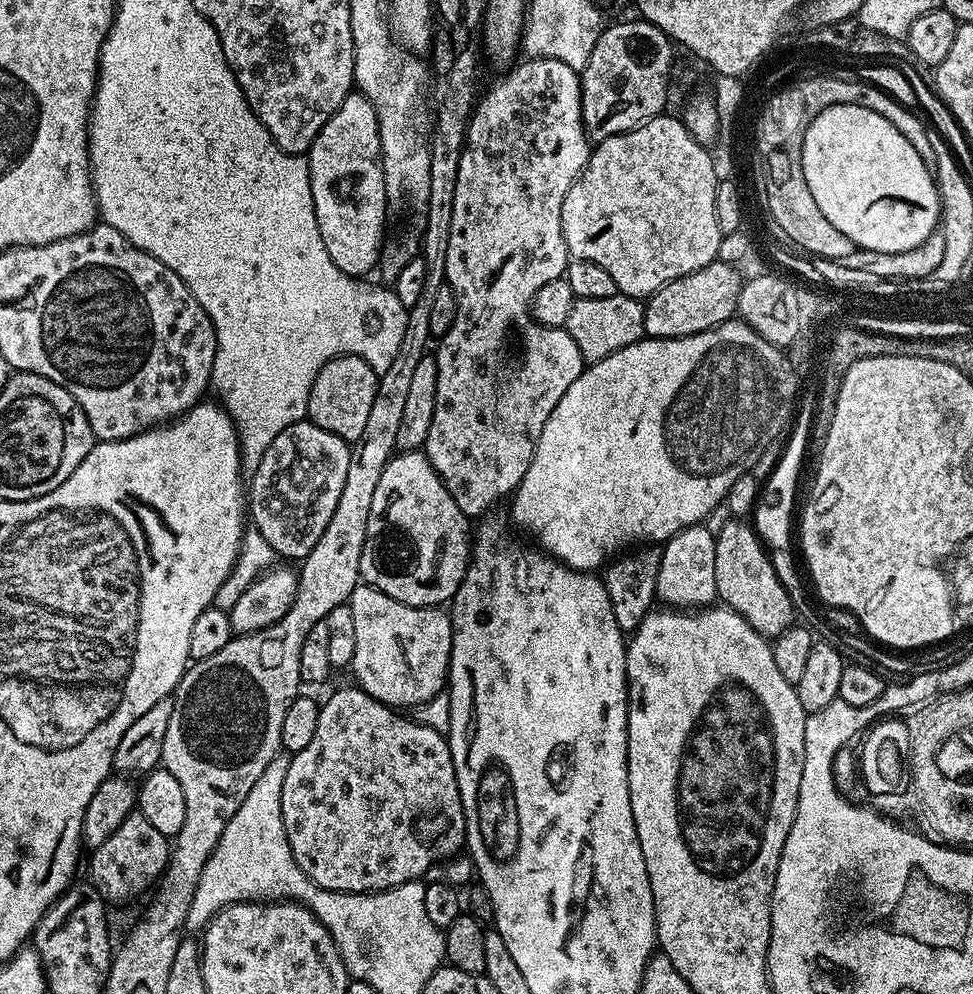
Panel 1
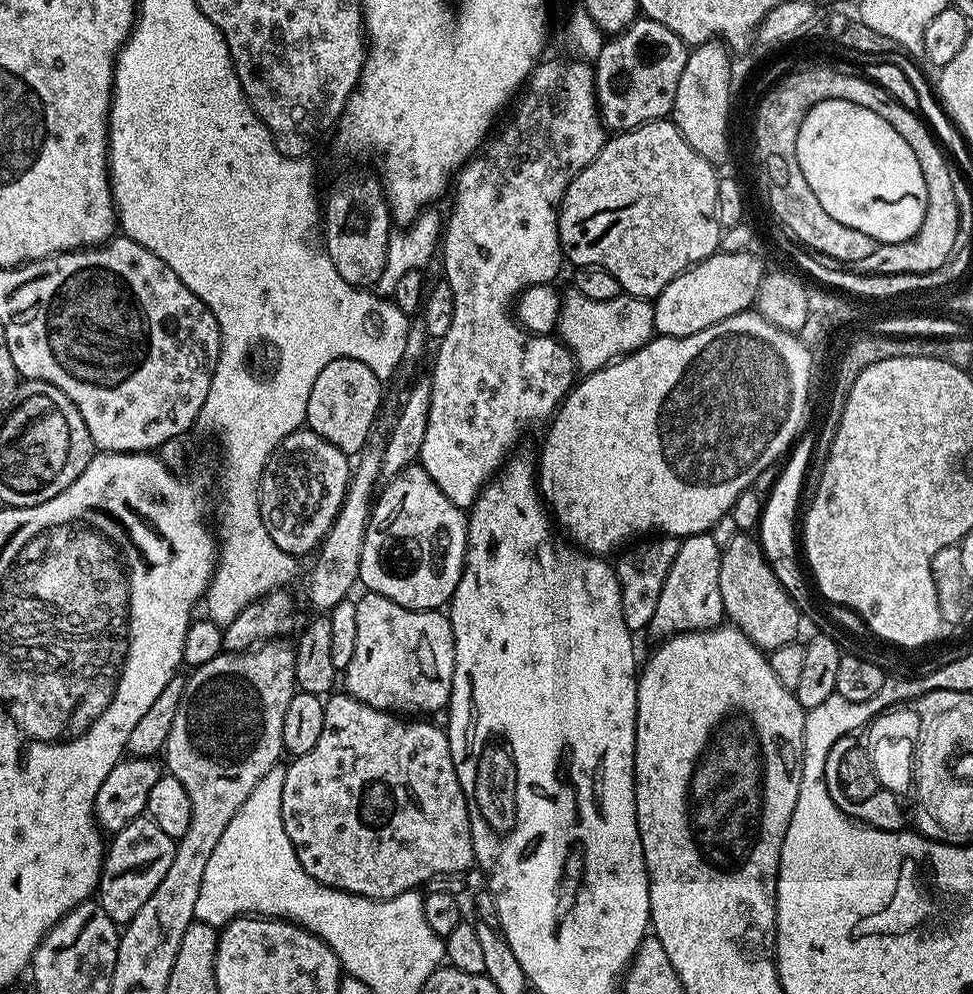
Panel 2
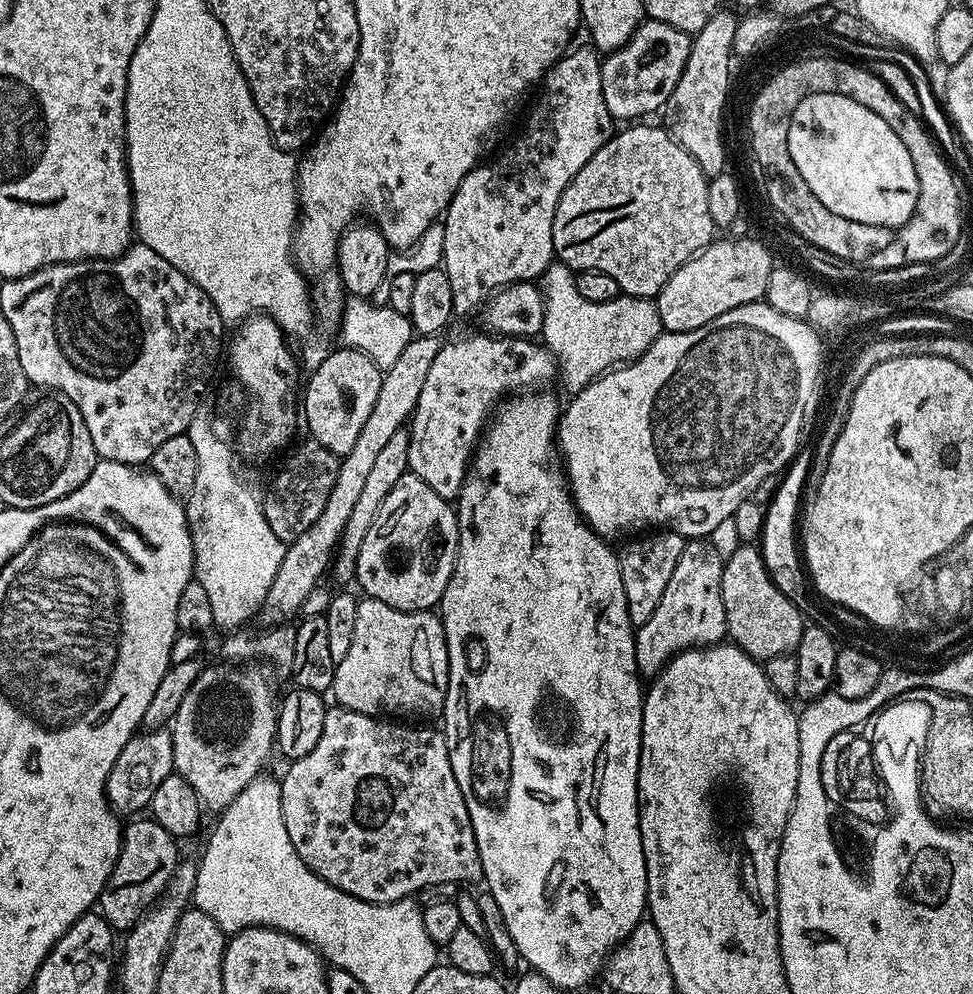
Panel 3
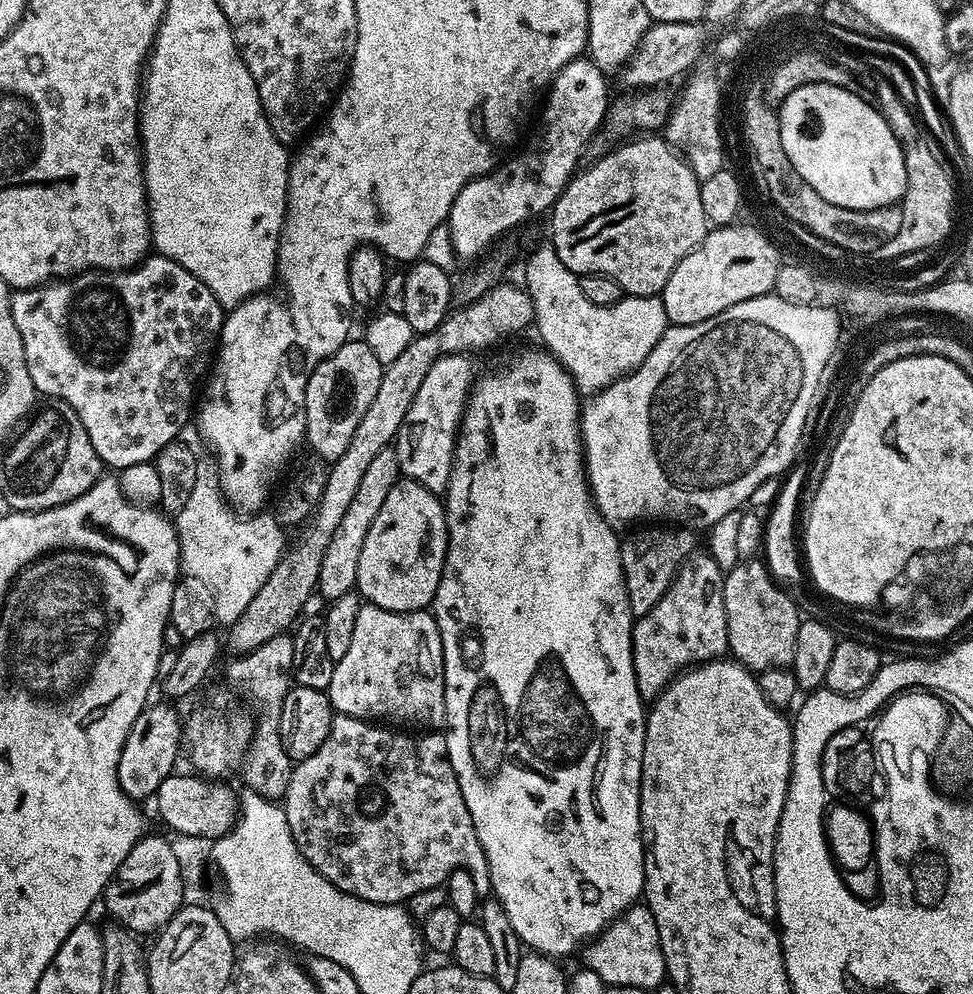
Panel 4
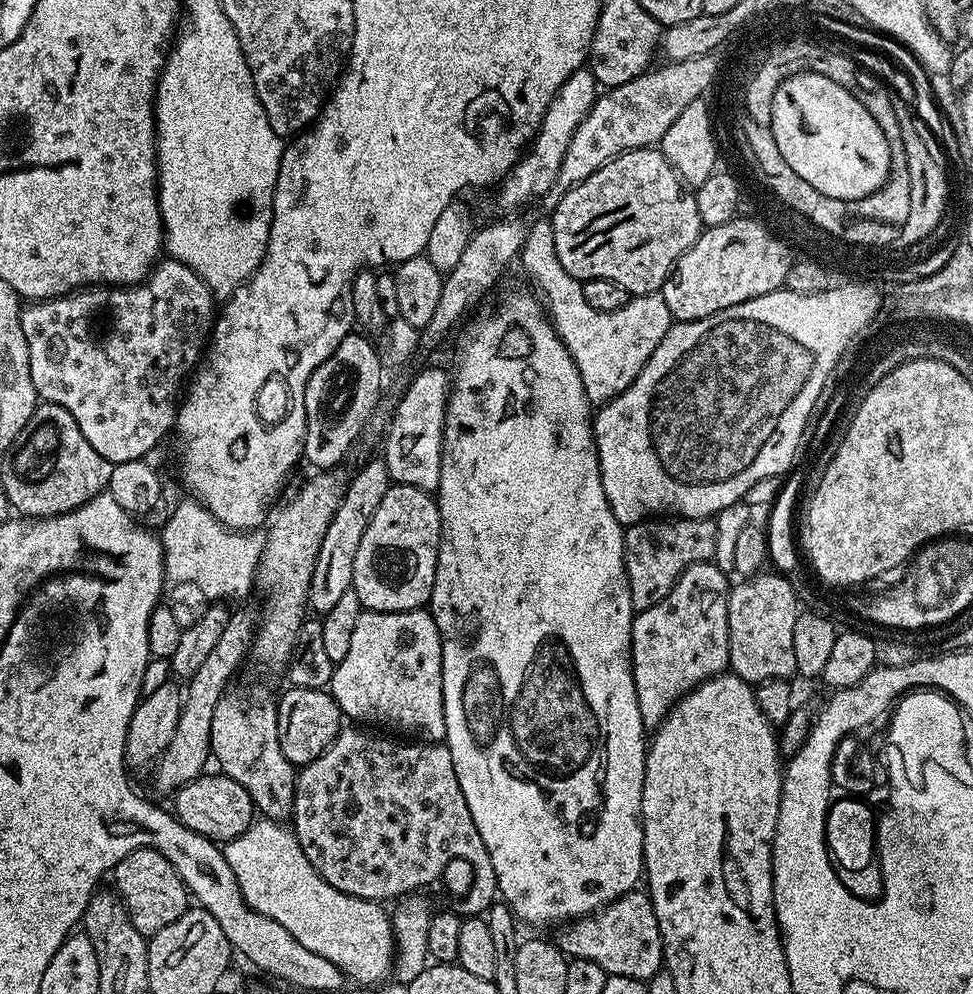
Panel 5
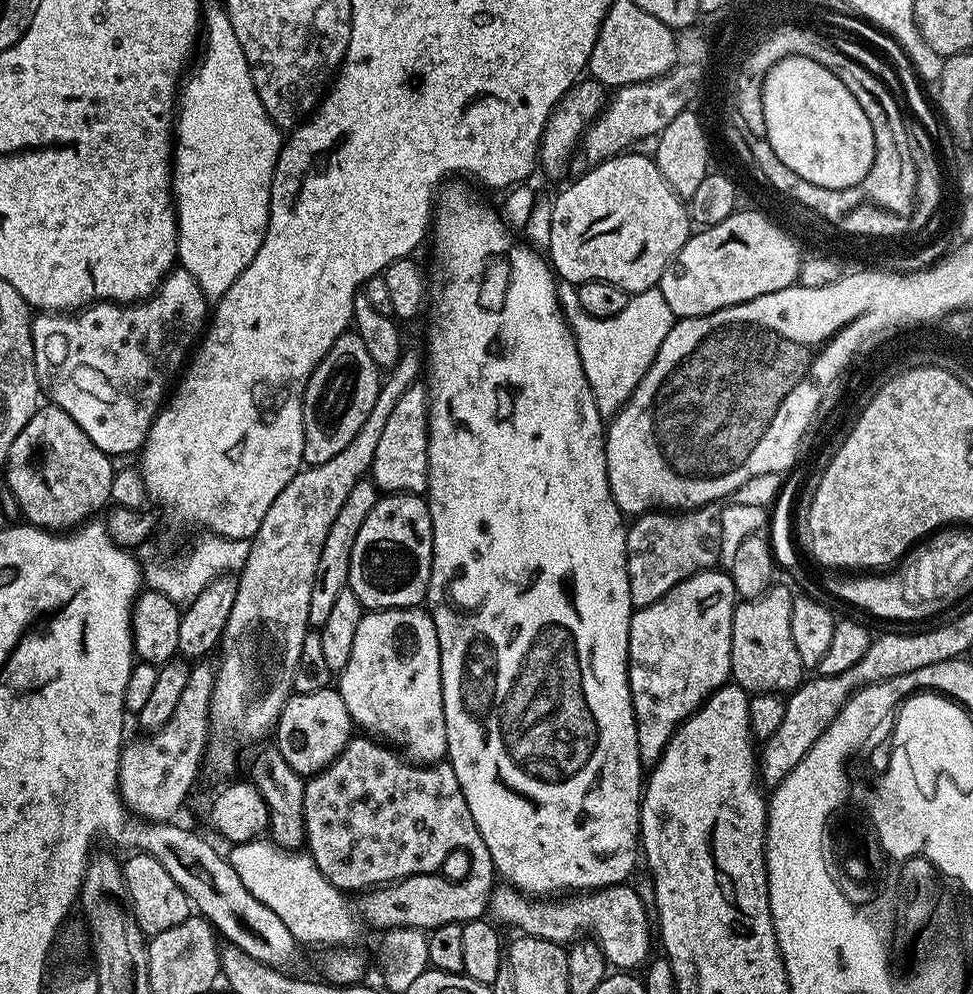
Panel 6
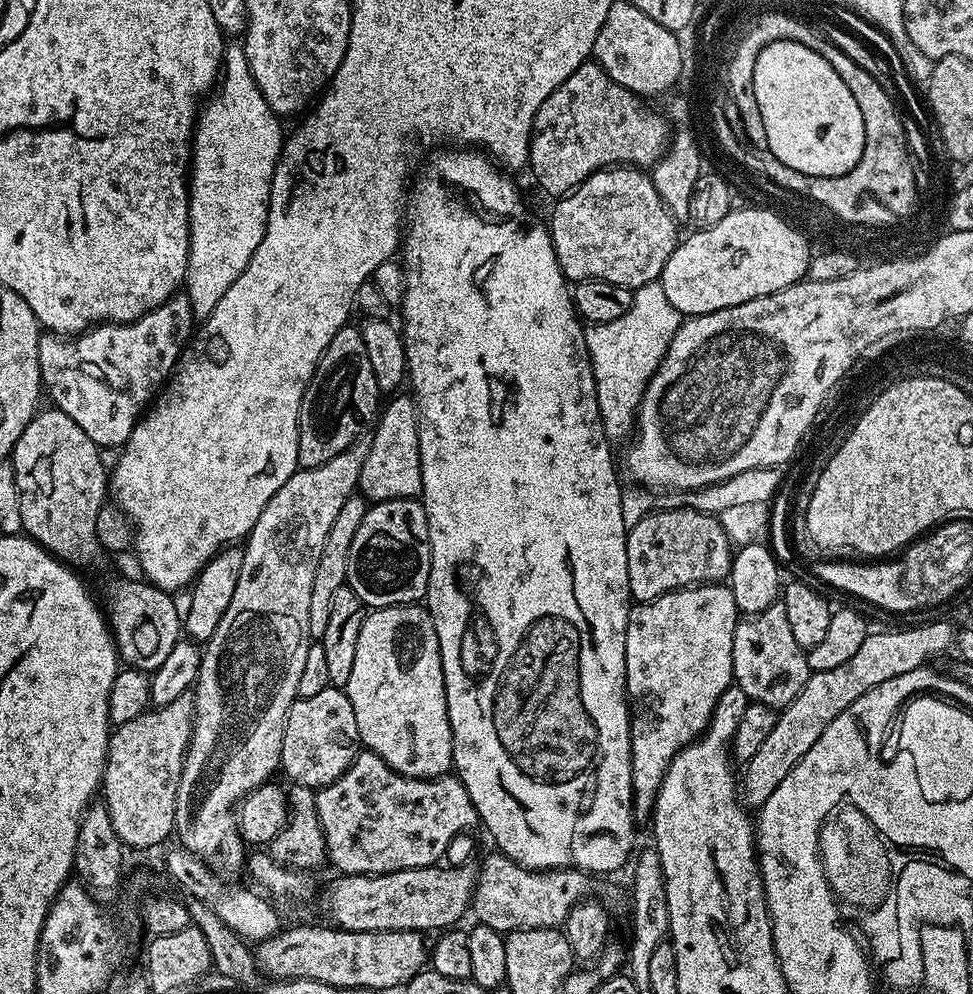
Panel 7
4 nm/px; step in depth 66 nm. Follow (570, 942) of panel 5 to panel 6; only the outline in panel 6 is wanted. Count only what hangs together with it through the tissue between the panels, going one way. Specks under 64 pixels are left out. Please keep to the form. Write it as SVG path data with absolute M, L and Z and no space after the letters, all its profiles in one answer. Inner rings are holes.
M628 882L611 884L608 888L592 890L587 894L572 894L567 898L533 898L521 892L519 888L497 886L492 889L492 897L486 908L491 919L497 925L509 924L512 928L520 928L516 930L519 930L523 935L546 938L550 942L561 946L567 945L569 942L587 934L596 941L596 945L602 950L605 960L613 969L636 970L636 967L639 969L649 959L650 953L648 951L652 948L652 940L654 944L654 928L653 925L652 928L648 925L650 908L648 912L643 898L630 885L631 883Z

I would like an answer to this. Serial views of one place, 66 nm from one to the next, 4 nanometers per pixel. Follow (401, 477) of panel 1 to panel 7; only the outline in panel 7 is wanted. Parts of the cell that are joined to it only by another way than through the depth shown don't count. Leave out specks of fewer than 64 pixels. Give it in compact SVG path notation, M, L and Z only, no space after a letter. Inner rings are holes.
M416 498L373 503L366 518L362 518L362 526L358 526L358 534L354 534L354 542L350 546L347 587L352 588L363 604L372 610L395 608L398 604L414 604L427 597L431 569L430 530L423 503Z

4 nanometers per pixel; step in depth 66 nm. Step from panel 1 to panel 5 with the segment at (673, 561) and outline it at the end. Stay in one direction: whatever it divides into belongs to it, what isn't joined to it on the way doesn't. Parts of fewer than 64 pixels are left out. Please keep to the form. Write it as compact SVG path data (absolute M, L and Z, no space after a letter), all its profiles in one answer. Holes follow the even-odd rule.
M714 562L703 564L691 564L685 572L680 575L678 582L668 591L666 598L662 598L654 606L646 610L636 612L632 617L632 673L634 674L634 690L638 694L638 710L642 714L642 722L645 729L654 730L664 720L664 715L670 711L677 700L682 699L687 692L711 676L719 676L728 668L728 594L730 591L729 577Z

